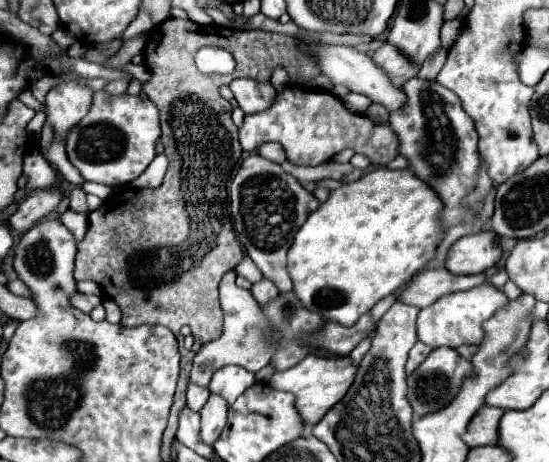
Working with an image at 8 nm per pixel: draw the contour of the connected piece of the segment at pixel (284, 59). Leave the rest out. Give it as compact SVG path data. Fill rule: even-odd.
M168 18L150 30L150 38L144 48L146 66L152 72L152 80L142 86L148 98L160 110L162 144L170 158L170 166L164 182L158 188L124 188L112 194L102 208L90 212L90 228L84 240L78 244L74 262L76 280L94 280L108 298L112 298L122 310L122 324L172 324L172 332L182 342L180 328L186 324L192 328L194 340L208 344L222 336L222 308L218 300L218 284L226 270L232 270L244 258L242 246L236 240L232 224L226 214L226 184L232 168L242 156L238 142L238 128L232 122L232 106L222 98L220 86L230 84L239 77L248 77L258 82L268 82L276 68L284 68L292 84L306 84L308 70L310 80L320 74L316 62L302 52L294 40L286 34L272 34L260 30L236 30L218 24L200 26L192 20ZM200 46L236 46L230 51L236 59L236 69L230 75L200 74L194 66L194 54Z

